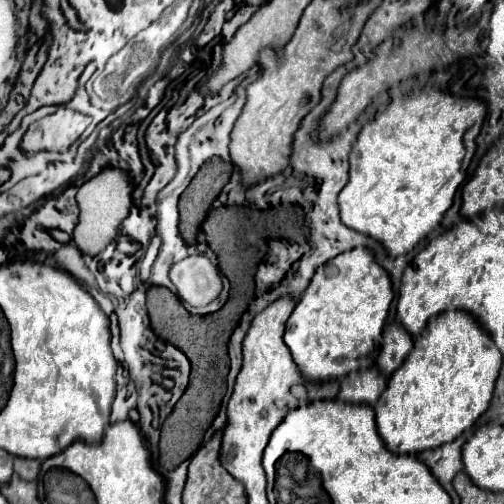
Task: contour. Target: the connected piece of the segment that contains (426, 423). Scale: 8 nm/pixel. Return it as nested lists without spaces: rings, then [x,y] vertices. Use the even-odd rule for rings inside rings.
[[[443,313],[427,325],[427,333],[415,341],[405,365],[395,371],[387,383],[387,389],[375,405],[377,431],[387,449],[395,455],[417,455],[427,449],[437,449],[455,441],[461,433],[475,425],[475,421],[487,411],[495,381],[501,369],[501,353],[491,337],[483,335],[479,325],[467,317],[467,313]]]

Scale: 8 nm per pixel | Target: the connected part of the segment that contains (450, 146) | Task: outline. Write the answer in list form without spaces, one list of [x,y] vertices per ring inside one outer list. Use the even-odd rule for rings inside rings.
[[[421,89],[383,109],[367,123],[351,151],[349,183],[339,193],[341,221],[345,227],[379,241],[389,257],[407,255],[421,239],[435,231],[445,211],[453,205],[457,187],[465,181],[467,167],[475,153],[475,137],[487,115],[487,107],[477,99],[459,99],[437,89]]]

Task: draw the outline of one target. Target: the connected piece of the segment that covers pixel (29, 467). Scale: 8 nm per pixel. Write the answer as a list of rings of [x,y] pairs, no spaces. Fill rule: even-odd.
[[[15,457],[13,467],[15,467],[15,473],[19,477],[23,477],[25,481],[37,481],[37,477],[41,473],[41,463],[39,461],[23,461],[23,459]]]

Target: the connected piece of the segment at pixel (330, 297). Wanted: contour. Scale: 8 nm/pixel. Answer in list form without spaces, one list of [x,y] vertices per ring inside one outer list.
[[[353,249],[347,251],[331,261],[327,265],[321,265],[311,285],[307,287],[307,293],[303,293],[299,305],[293,309],[287,327],[285,327],[285,345],[291,351],[293,361],[299,365],[301,375],[309,383],[327,383],[333,379],[339,379],[351,371],[367,371],[375,365],[375,357],[381,347],[381,331],[389,313],[389,305],[393,299],[391,291],[391,279],[385,269],[381,269],[377,263],[373,263],[373,255],[367,249]]]

